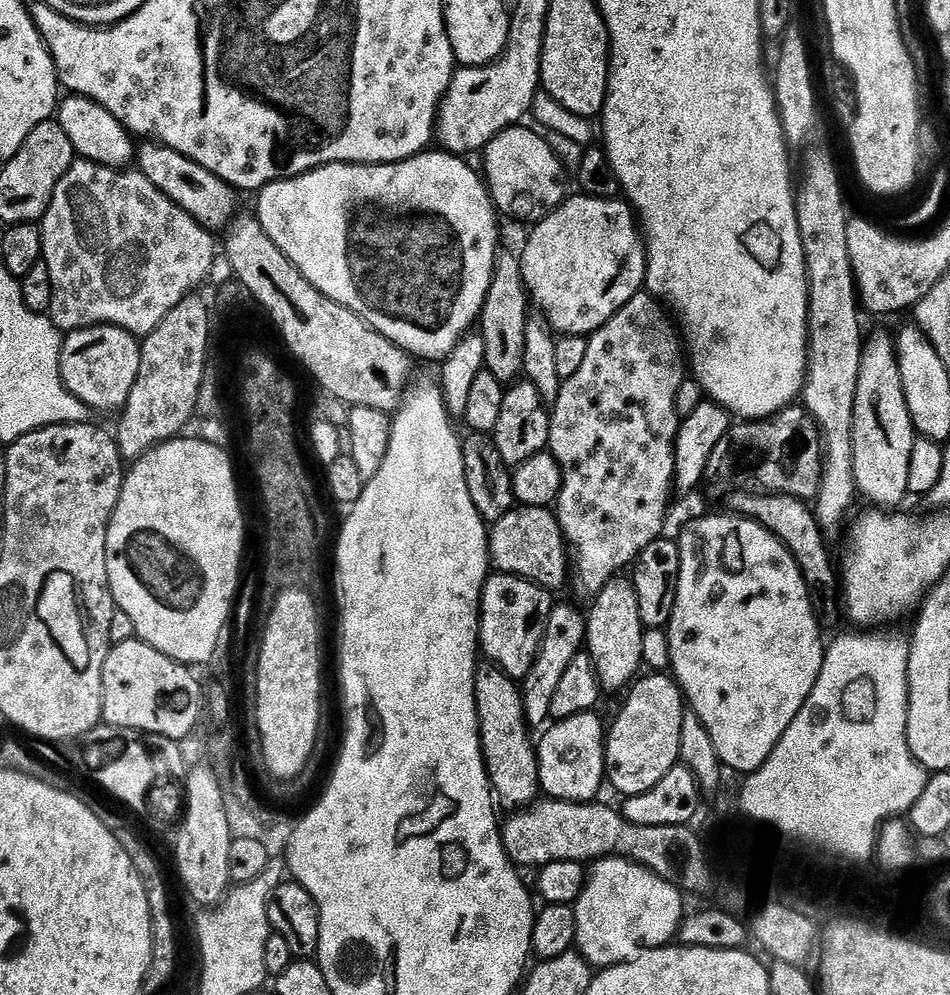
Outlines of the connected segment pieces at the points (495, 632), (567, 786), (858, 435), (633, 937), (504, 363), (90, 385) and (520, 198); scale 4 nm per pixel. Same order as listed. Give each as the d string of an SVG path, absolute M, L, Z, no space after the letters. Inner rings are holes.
M492 574L485 579L483 588L480 589L478 601L478 648L488 660L493 660L495 667L513 678L527 677L532 669L534 659L534 636L532 631L536 628L536 615L540 612L540 585L533 584L530 580L523 580L521 576L511 574Z
M595 711L576 712L573 716L557 719L543 729L535 745L536 769L540 775L540 788L545 797L569 800L575 804L592 802L600 792L600 783L606 780L604 770L605 725L600 725Z
M893 337L869 339L862 353L852 415L852 477L856 480L857 493L872 503L869 505L879 505L884 510L897 505L894 504L898 500L896 495L886 496L885 476L892 487L907 489L913 443L914 429L908 401L904 398ZM878 502L880 504L876 504Z
M615 854L597 859L592 866L592 877L590 875L587 877L580 896L574 903L575 947L589 965L600 970L611 968L613 964L622 964L626 960L631 960L641 950L663 948L671 941L668 940L671 936L673 939L677 935L680 921L686 914L686 907L684 908L683 902L680 901L681 889L673 881L663 880L657 872L652 872L634 860Z
M501 253L497 257L491 286L487 292L486 299L483 300L481 305L481 308L483 308L482 330L480 332L485 347L485 367L502 382L508 382L523 367L525 330L528 325L526 314L528 308L530 309L530 300L524 281L521 278L519 259L514 254L513 256L503 254Z
M94 324L69 331L58 349L60 380L90 410L123 409L137 377L138 344L132 333L113 324Z
M508 127L492 136L484 154L484 178L495 209L502 214L512 214L518 220L532 218L530 213L524 212L524 196L528 196L532 188L540 192L540 184L544 184L548 176L556 176L556 184L566 184L564 168L551 146L524 127Z

